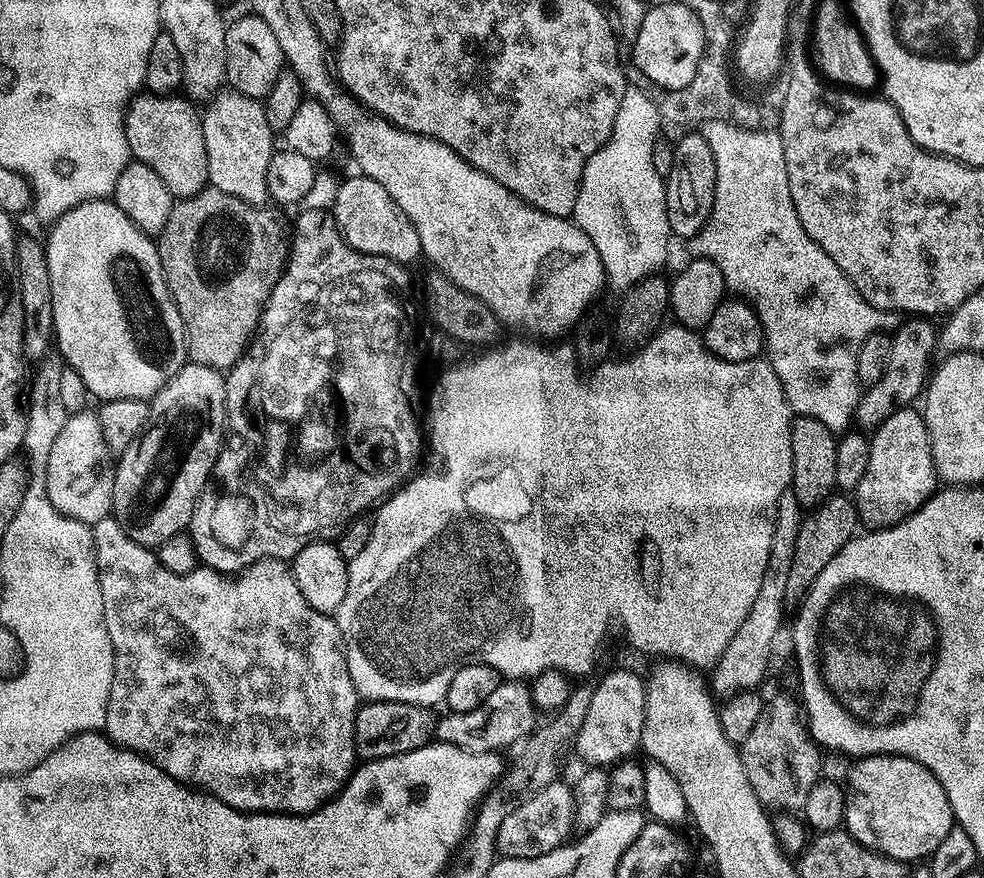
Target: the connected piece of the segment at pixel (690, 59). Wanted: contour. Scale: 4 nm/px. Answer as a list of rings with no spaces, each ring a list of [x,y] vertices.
[[[675,2],[654,6],[642,18],[638,38],[630,51],[636,59],[635,71],[665,89],[682,89],[694,78],[695,72],[699,70],[699,60],[705,54],[703,23],[689,6]]]

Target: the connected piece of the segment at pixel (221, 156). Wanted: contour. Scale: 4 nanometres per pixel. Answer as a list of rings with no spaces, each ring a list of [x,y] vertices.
[[[224,90],[207,108],[208,113],[205,111],[202,116],[202,134],[206,138],[209,185],[234,198],[242,198],[247,204],[267,205],[270,197],[266,172],[270,170],[274,151],[274,133],[270,122],[266,122],[263,103],[241,92]]]

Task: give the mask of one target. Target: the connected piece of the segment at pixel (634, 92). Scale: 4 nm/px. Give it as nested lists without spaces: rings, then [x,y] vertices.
[[[625,87],[612,137],[588,159],[578,190],[578,202],[574,202],[571,219],[583,230],[586,238],[594,242],[598,258],[602,258],[607,283],[619,290],[633,288],[642,278],[653,275],[659,269],[656,267],[667,258],[668,240],[673,239],[668,221],[666,180],[654,170],[654,142],[661,135],[660,128],[662,121],[654,102],[650,102],[641,90]]]

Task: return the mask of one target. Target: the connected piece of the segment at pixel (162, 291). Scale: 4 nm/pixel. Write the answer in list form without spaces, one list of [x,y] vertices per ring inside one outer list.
[[[108,198],[91,200],[74,206],[54,221],[51,228],[52,233],[49,234],[48,240],[46,239],[44,253],[46,262],[50,266],[50,294],[54,294],[54,330],[56,331],[54,344],[58,352],[60,348],[59,355],[66,361],[67,367],[76,371],[78,378],[82,378],[82,382],[86,382],[89,393],[95,399],[97,396],[97,401],[122,398],[148,400],[155,396],[162,390],[162,386],[166,386],[166,382],[170,382],[170,378],[174,378],[174,374],[178,374],[178,370],[188,360],[188,340],[184,336],[184,323],[178,314],[178,306],[166,286],[162,262],[153,237],[146,236],[142,230],[138,230],[138,226],[134,226],[134,222],[130,222],[130,218],[126,218],[126,214],[122,214],[122,210],[118,210],[115,202]]]

